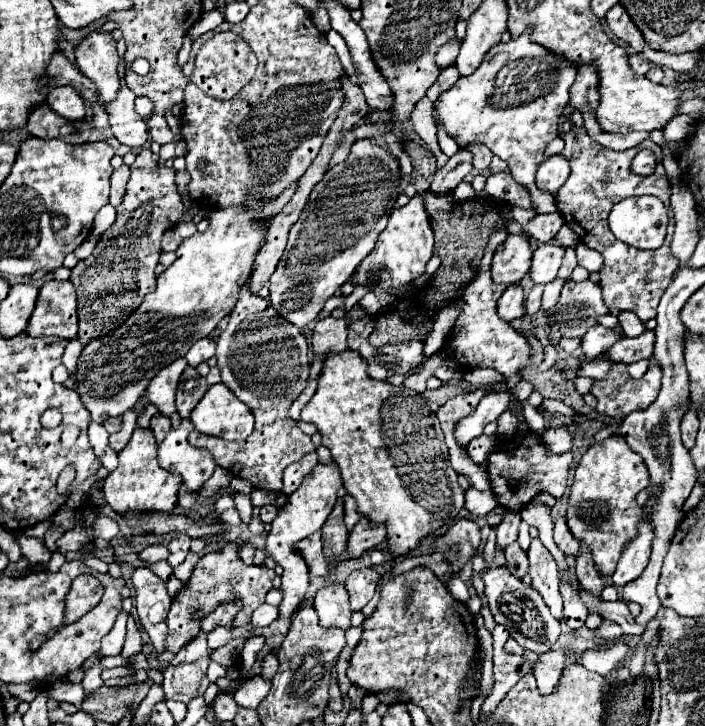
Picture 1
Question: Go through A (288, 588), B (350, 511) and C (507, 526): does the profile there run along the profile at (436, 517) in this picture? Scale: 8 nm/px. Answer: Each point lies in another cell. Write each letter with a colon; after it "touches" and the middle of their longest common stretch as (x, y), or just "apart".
A: touches (340, 475)
B: touches (355, 501)
C: apart

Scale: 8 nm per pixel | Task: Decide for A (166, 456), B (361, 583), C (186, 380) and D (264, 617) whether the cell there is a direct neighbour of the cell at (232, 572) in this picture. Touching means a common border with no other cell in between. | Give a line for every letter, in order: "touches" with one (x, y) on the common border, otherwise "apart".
A: apart
B: apart
C: apart
D: touches (254, 611)

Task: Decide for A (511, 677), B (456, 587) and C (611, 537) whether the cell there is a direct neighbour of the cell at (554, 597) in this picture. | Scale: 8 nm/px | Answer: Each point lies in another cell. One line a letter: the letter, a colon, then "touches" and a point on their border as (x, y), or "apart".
A: apart
B: apart
C: apart

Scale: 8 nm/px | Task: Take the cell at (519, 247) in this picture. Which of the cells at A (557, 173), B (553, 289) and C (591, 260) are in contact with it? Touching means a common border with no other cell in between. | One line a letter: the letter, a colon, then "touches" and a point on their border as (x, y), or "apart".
A: apart
B: apart
C: apart

